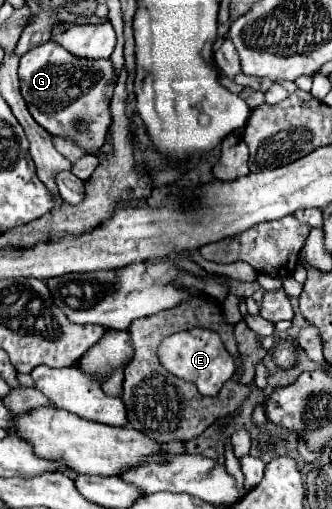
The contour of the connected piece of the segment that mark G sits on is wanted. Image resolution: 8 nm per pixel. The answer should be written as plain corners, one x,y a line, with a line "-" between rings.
49,40
29,50
19,62
21,94
31,116
49,132
75,140
91,154
99,154
105,132
111,126
109,102
113,96
113,68
109,60
83,60

